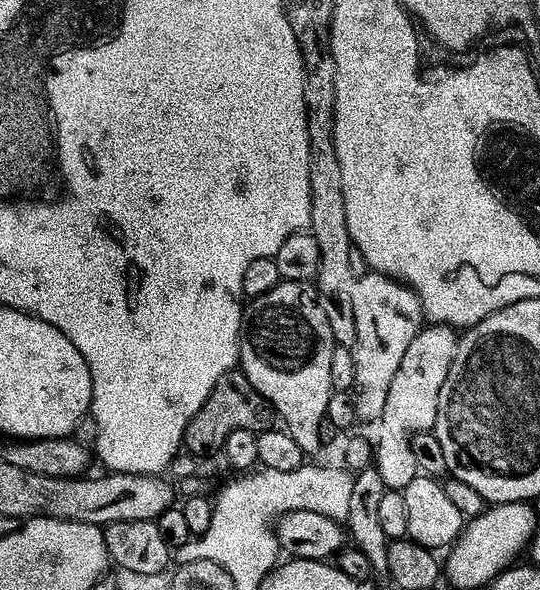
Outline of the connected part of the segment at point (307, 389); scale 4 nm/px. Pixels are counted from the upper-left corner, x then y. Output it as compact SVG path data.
M283 281L276 288L272 288L272 292L268 292L264 296L253 299L253 301L245 307L242 315L240 369L243 374L248 376L248 380L256 388L256 392L260 392L260 396L264 396L264 400L270 403L270 407L273 408L275 415L280 419L281 425L284 427L286 433L292 436L292 440L296 440L296 444L300 444L300 448L307 456L314 456L322 447L319 437L320 424L323 424L323 422L326 421L326 413L328 412L330 397L336 392L332 388L332 356L334 355L335 345L332 324L328 324L328 316L324 316L324 308L318 303L317 289L308 282Z

